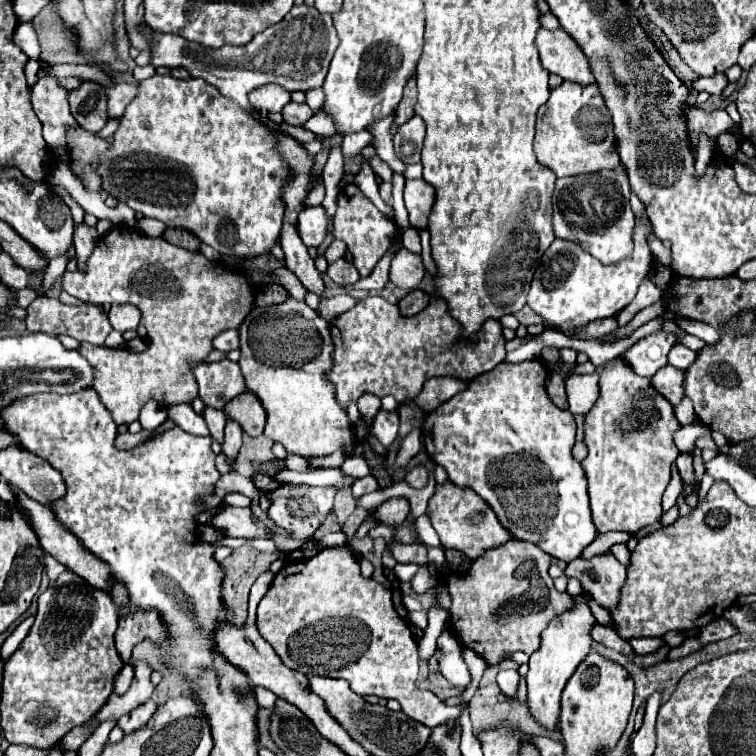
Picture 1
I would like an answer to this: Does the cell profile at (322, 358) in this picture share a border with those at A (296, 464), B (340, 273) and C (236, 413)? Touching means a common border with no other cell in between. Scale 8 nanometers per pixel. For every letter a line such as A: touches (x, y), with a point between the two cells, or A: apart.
A: touches (298, 455)
B: apart
C: touches (262, 406)

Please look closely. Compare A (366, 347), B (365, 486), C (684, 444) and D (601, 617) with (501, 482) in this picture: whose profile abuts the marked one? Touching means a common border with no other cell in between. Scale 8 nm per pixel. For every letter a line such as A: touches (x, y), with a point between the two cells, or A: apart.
A: touches (486, 371)
B: apart
C: apart
D: apart

